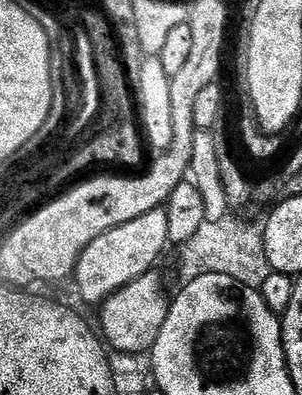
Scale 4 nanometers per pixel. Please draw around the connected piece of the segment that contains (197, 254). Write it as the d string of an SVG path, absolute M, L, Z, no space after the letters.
M234 217L200 225L196 237L184 244L184 251L186 253L182 259L182 275L186 283L196 281L196 277L205 275L223 275L246 283L249 287L261 288L271 273L261 230L257 226L249 227Z

